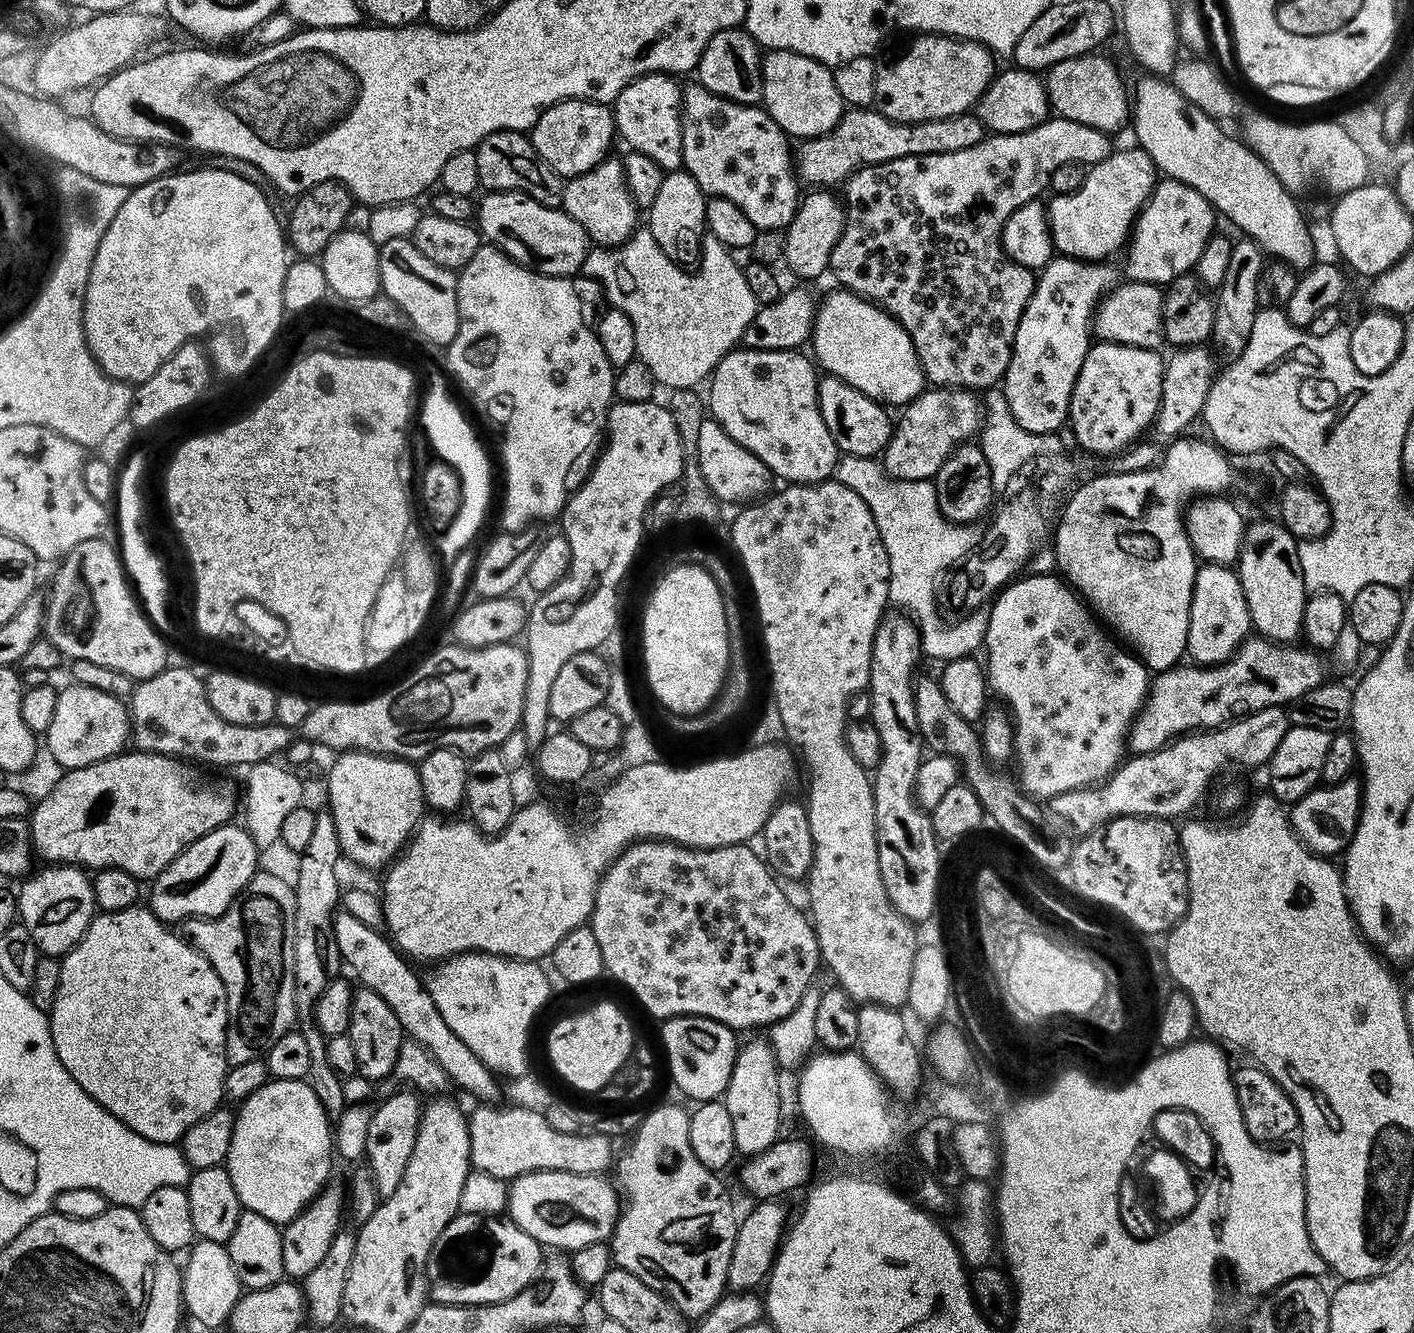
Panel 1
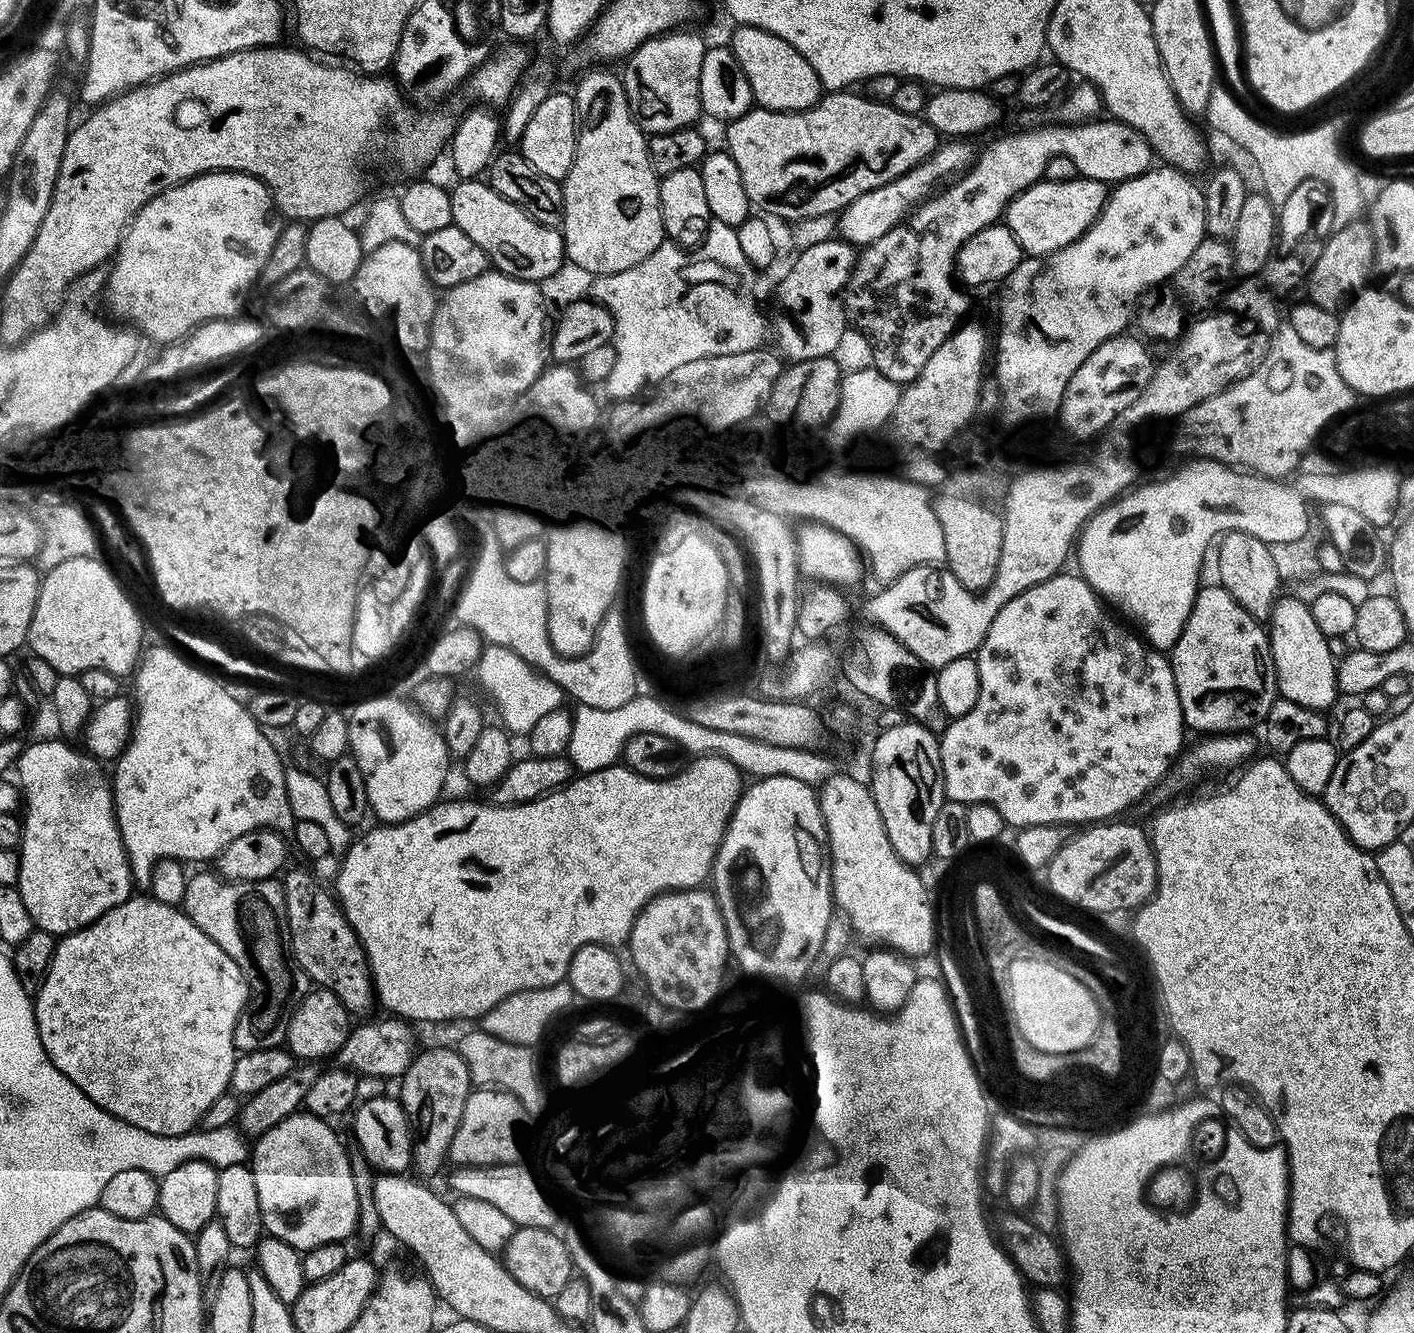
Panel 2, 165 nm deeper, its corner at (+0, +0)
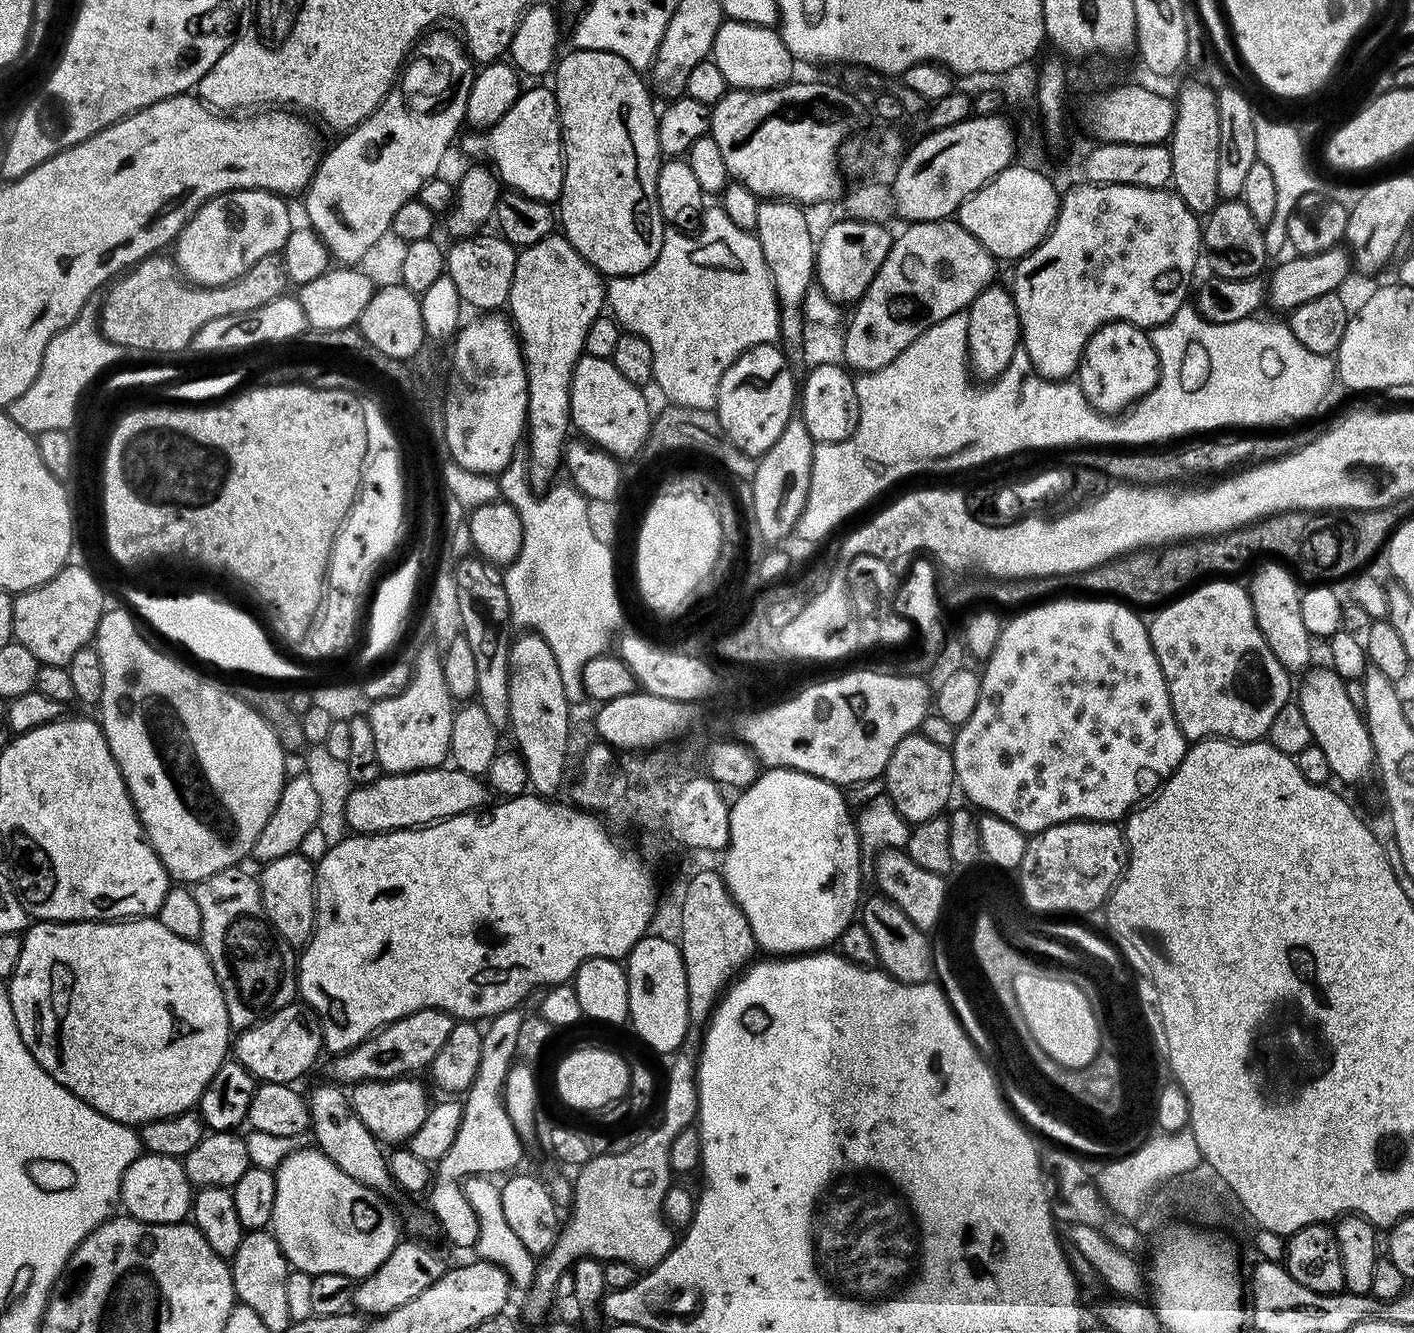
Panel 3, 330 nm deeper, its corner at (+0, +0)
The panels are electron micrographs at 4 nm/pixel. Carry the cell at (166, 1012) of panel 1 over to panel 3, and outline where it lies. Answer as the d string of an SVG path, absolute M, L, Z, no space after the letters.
M129 918L127 920L77 920L75 922L57 922L41 920L33 923L23 933L22 954L18 958L18 966L14 966L14 974L7 977L6 987L10 998L10 1010L14 1010L14 1022L18 1026L18 1034L22 1034L22 1042L30 1054L70 1094L82 1098L86 1106L98 1110L106 1118L119 1124L143 1126L158 1118L170 1118L183 1112L193 1111L199 1105L206 1086L210 1086L210 1078L218 1074L218 1066L230 1056L230 1029L226 1014L226 998L220 989L218 978L208 961L203 947L195 940L178 938L158 918Z

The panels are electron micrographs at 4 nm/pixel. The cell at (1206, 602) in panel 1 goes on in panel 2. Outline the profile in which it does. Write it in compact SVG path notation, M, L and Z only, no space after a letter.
M1204 586L1199 589L1185 628L1171 648L1170 659L1184 727L1200 732L1196 734L1248 732L1255 729L1262 718L1266 718L1266 710L1270 710L1272 703L1278 699L1276 672L1271 668L1272 655L1265 625L1242 610L1239 602L1225 588Z

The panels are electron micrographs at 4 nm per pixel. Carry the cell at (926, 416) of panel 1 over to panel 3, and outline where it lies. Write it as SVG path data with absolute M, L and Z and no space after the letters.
M993 282L981 290L978 298L974 298L974 302L969 304L966 309L968 318L968 363L971 371L977 377L981 376L981 381L992 382L1000 373L1006 370L1006 366L1010 366L1010 358L1014 358L1014 354L1021 347L1020 339L1020 319L1018 318L1018 306L1014 302L1011 291L1007 287L1004 288L1000 282Z

